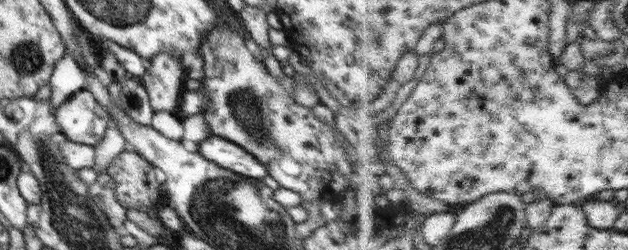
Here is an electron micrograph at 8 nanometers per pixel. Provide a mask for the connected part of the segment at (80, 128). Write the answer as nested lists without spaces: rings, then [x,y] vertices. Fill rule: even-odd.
[[[80,90],[56,109],[59,131],[70,141],[94,146],[106,133],[109,113],[90,90]]]

